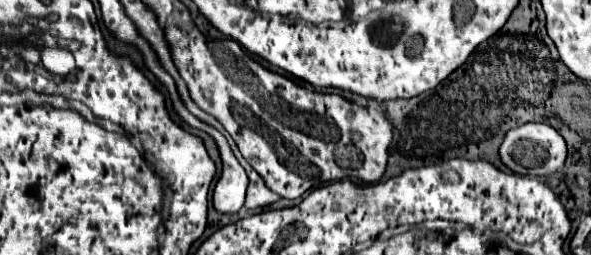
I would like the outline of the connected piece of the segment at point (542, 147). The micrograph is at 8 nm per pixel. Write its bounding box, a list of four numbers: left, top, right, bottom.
[499,124,567,176]

